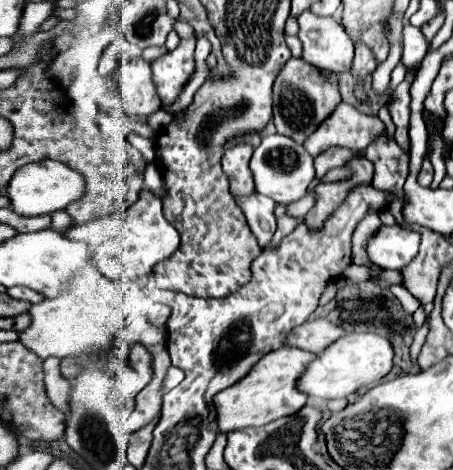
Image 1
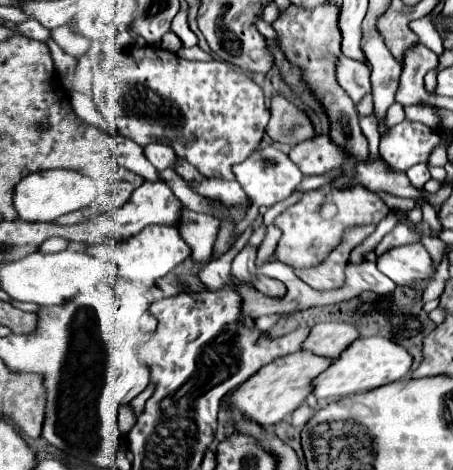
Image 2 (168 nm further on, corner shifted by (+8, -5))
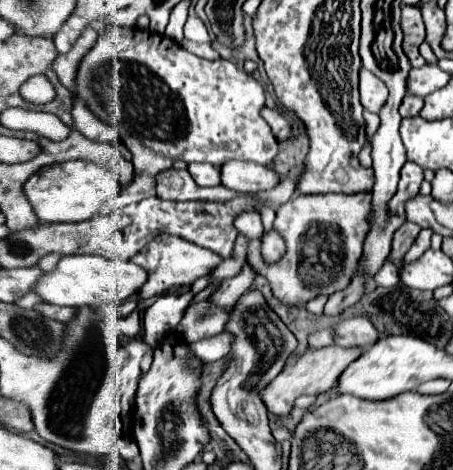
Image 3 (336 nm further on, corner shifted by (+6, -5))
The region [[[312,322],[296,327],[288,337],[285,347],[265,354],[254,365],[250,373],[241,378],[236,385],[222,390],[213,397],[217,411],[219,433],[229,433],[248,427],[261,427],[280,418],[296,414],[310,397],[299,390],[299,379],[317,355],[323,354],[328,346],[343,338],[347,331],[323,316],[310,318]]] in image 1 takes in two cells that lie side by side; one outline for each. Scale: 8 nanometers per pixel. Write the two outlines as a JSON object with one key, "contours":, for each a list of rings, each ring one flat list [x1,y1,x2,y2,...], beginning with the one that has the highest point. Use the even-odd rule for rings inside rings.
{"contours":[[[323,316,310,318,312,322,296,327,288,337,286,346,301,348,311,354,323,354,328,346,343,338,347,331]],[[289,346,265,354,247,376,213,397,219,433,266,426,280,418,296,414,297,410,309,404,310,397,299,390,299,379,315,358,317,354]]]}

